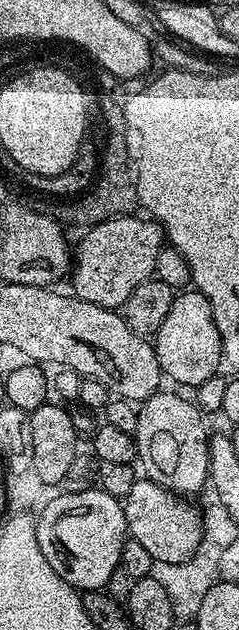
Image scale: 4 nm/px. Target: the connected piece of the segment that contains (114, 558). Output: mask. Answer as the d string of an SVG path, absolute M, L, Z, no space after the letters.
M100 490L81 493L65 492L60 495L53 501L50 499L36 517L39 550L43 550L43 558L51 562L51 570L55 570L55 574L59 574L59 578L66 580L71 587L78 590L104 589L105 583L121 563L121 551L127 539L122 501Z

